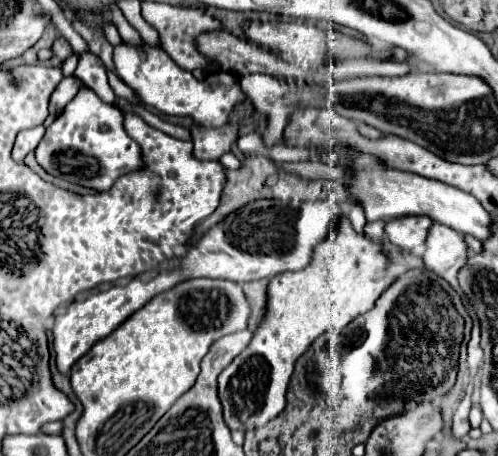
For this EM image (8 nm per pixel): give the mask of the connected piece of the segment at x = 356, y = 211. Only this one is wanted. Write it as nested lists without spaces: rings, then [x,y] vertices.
[[[349,200],[349,212],[347,212],[347,216],[349,216],[353,228],[357,232],[363,232],[363,226],[365,226],[367,220],[365,220],[365,212],[363,212],[361,204],[357,204],[357,200]]]

